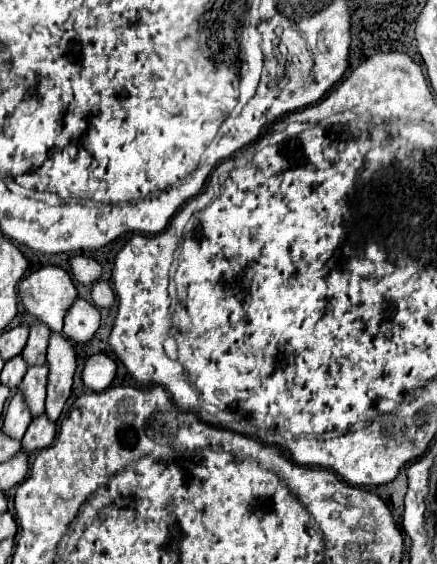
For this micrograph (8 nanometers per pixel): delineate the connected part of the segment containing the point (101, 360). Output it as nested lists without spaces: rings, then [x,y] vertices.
[[[100,352],[86,358],[82,370],[82,382],[86,388],[94,392],[106,390],[112,384],[114,376],[116,376],[116,362],[108,354]]]

